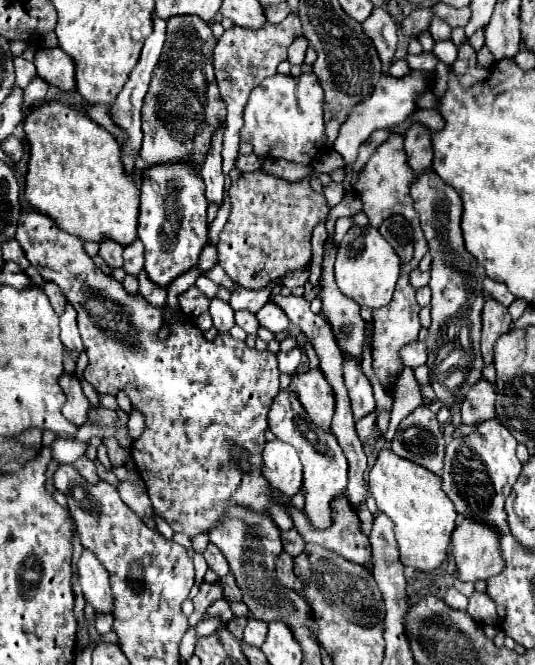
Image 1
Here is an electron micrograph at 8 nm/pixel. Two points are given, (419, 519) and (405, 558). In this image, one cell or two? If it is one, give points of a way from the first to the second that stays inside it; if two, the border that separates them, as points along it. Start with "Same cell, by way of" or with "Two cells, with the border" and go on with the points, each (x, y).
Same cell, by way of (414, 540)

